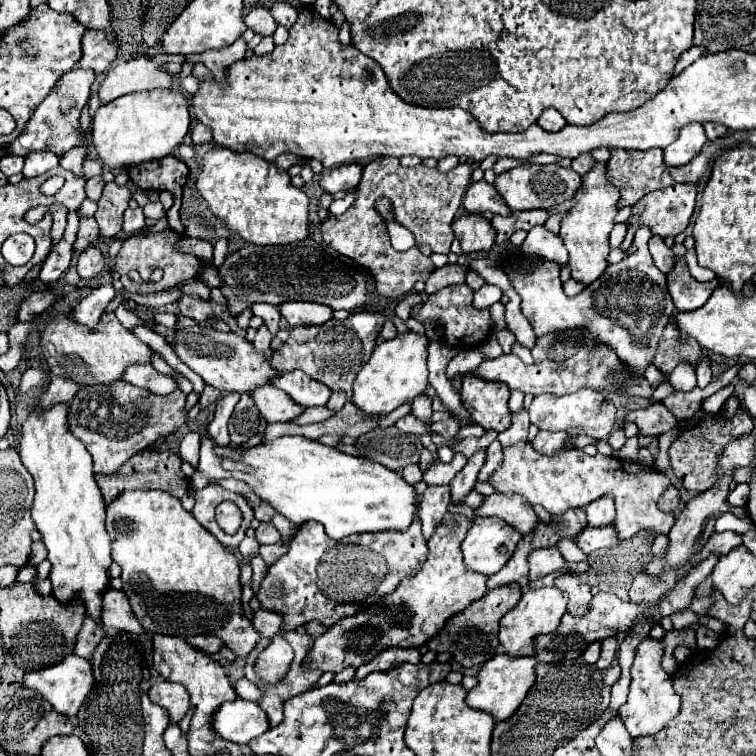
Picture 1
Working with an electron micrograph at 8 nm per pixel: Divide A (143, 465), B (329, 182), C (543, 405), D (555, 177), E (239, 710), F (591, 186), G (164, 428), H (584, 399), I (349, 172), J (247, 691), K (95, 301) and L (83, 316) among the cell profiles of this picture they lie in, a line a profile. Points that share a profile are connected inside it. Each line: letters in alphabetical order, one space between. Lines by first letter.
A
B I
C H
D
E
F
G
J
K L

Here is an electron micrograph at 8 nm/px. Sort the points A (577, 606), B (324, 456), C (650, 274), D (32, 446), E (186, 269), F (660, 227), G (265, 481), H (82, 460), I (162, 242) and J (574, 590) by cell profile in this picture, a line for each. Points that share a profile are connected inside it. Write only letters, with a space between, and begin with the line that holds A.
A J
B G
C
D H
E I
F

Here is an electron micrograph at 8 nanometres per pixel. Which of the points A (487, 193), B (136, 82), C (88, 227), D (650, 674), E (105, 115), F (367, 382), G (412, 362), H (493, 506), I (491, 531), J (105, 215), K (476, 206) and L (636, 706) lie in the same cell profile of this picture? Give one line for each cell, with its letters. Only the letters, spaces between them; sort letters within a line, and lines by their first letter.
A K
B
C
D L
E
F G
H
I
J

